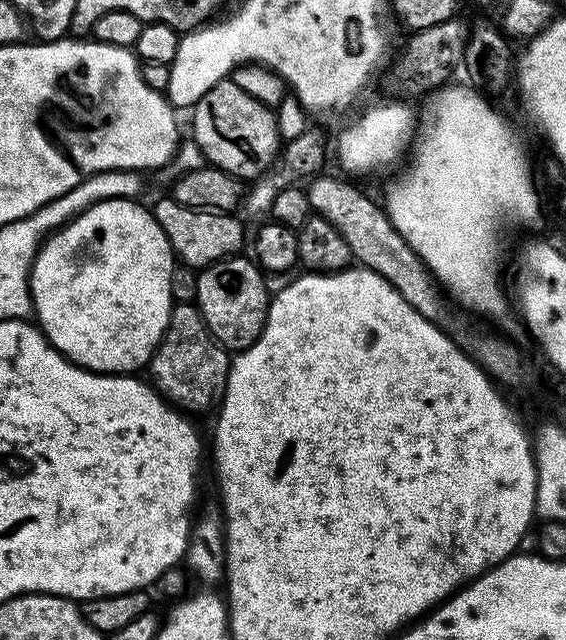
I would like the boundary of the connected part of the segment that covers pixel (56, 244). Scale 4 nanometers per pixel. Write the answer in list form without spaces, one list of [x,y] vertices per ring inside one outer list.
[[[110,198],[93,203],[87,210],[81,212],[71,222],[66,223],[59,230],[53,230],[40,244],[36,259],[32,263],[30,286],[32,289],[32,306],[34,319],[45,339],[72,363],[84,367],[88,371],[97,373],[136,373],[139,367],[147,368],[152,362],[152,354],[156,346],[162,341],[164,330],[172,316],[174,300],[170,281],[174,270],[174,252],[166,233],[156,224],[155,214],[151,210],[143,211],[139,202],[131,198]]]

